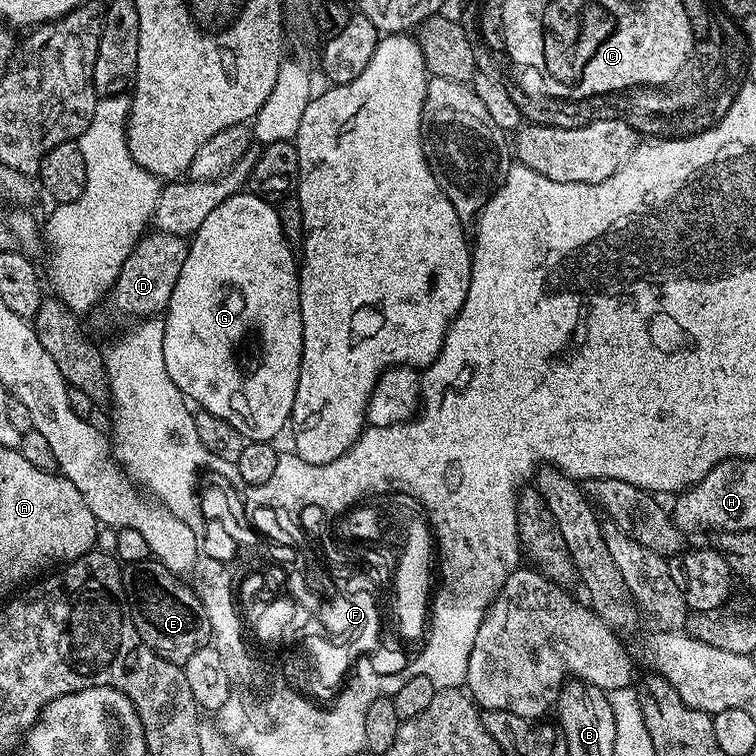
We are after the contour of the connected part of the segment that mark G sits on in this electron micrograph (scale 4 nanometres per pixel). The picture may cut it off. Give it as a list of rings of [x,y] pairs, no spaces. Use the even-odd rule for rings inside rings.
[[[250,190],[235,192],[222,206],[217,206],[198,230],[192,233],[186,254],[186,266],[182,266],[182,274],[178,274],[178,282],[174,282],[174,294],[170,294],[170,302],[163,313],[164,341],[162,354],[166,358],[166,374],[174,378],[174,386],[178,386],[185,398],[197,409],[212,412],[222,422],[226,422],[238,435],[248,442],[272,442],[280,431],[289,427],[294,406],[294,394],[298,390],[298,374],[302,362],[302,310],[300,309],[300,274],[298,256],[293,245],[282,234],[282,222],[278,222],[275,207],[265,197],[256,196]]]

